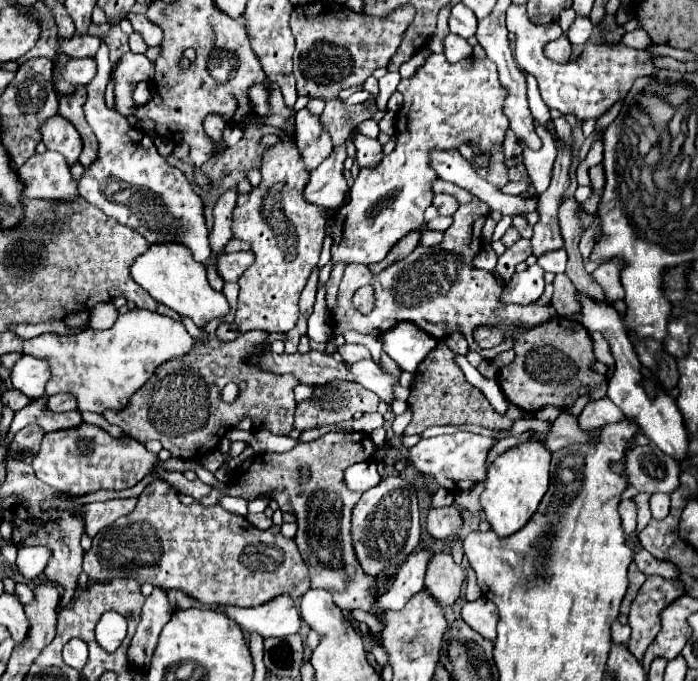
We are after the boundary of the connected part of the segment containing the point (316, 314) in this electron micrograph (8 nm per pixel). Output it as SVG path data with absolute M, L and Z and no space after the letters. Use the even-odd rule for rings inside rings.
M321 287L317 291L313 313L307 321L306 336L317 343L329 340L333 335L331 325L327 324L331 321L330 317L331 313L327 308L325 300L325 287Z

